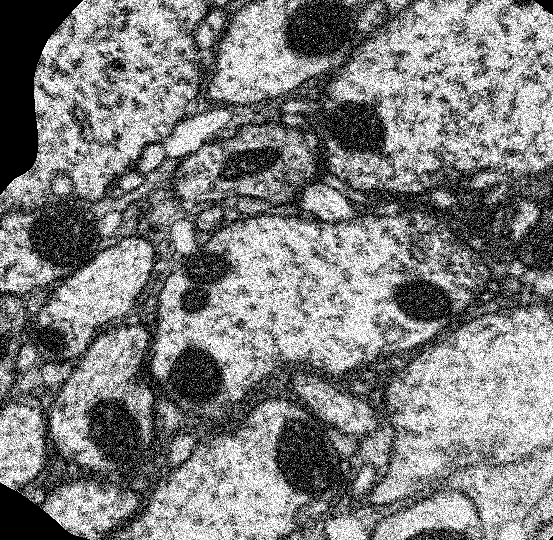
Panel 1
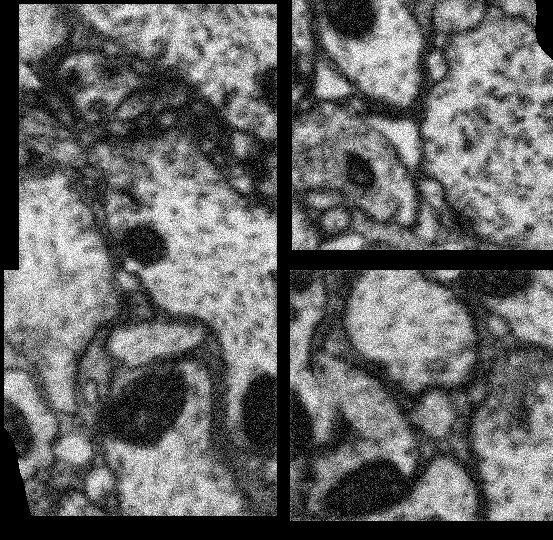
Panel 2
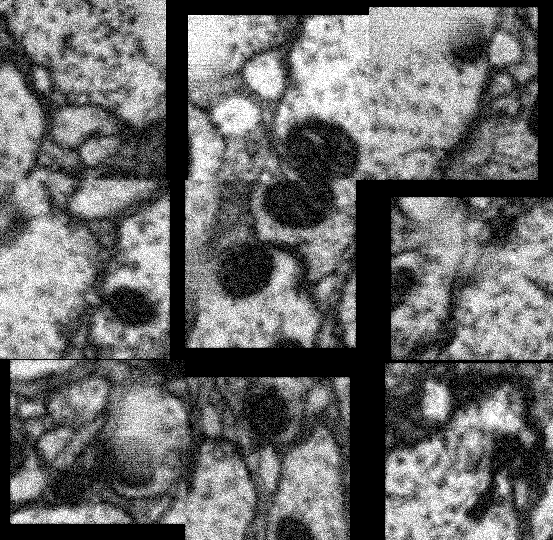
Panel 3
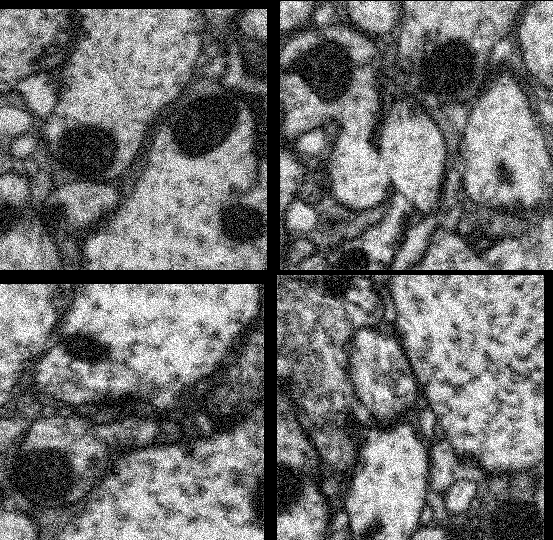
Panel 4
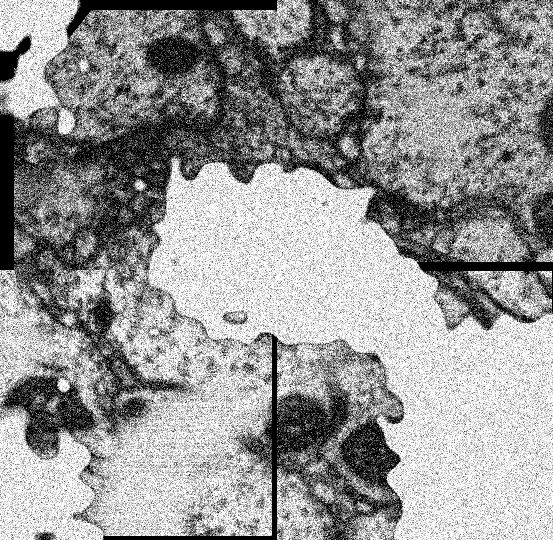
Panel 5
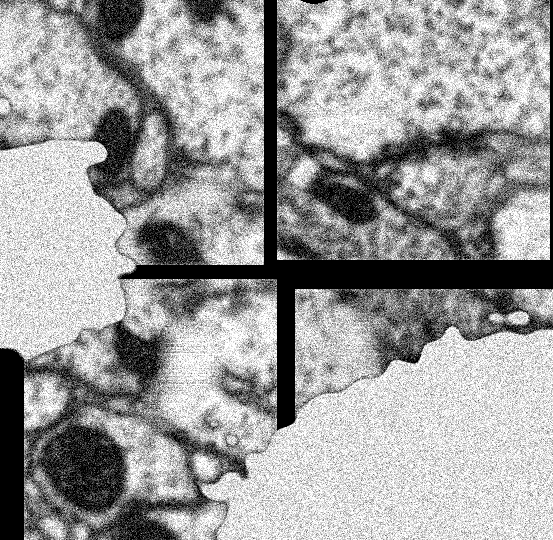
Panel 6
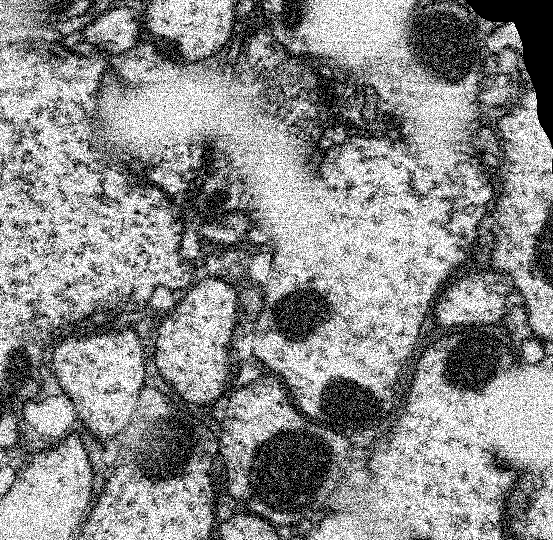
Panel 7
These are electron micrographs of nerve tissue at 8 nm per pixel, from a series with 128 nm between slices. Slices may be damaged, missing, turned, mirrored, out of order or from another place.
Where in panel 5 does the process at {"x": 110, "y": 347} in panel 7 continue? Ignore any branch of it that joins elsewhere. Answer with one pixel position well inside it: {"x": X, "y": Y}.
{"x": 486, "y": 254}

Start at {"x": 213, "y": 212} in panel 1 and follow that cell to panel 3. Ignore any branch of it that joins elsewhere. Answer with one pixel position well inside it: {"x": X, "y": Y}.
{"x": 502, "y": 84}

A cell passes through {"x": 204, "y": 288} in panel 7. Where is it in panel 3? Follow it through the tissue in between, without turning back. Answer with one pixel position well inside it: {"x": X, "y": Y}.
{"x": 222, "y": 496}

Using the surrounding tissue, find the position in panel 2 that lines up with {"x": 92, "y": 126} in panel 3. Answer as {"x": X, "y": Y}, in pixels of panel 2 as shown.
{"x": 455, "y": 9}

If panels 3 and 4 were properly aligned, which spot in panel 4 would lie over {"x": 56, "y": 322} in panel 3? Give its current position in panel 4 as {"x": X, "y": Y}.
{"x": 12, "y": 367}

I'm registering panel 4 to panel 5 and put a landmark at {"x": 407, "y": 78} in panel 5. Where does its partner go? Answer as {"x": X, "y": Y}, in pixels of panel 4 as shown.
{"x": 450, "y": 365}

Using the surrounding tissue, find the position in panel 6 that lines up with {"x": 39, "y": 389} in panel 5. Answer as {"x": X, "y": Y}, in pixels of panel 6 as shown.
{"x": 179, "y": 256}

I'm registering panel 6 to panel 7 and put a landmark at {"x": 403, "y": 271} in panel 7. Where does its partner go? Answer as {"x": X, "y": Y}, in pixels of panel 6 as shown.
{"x": 201, "y": 103}

